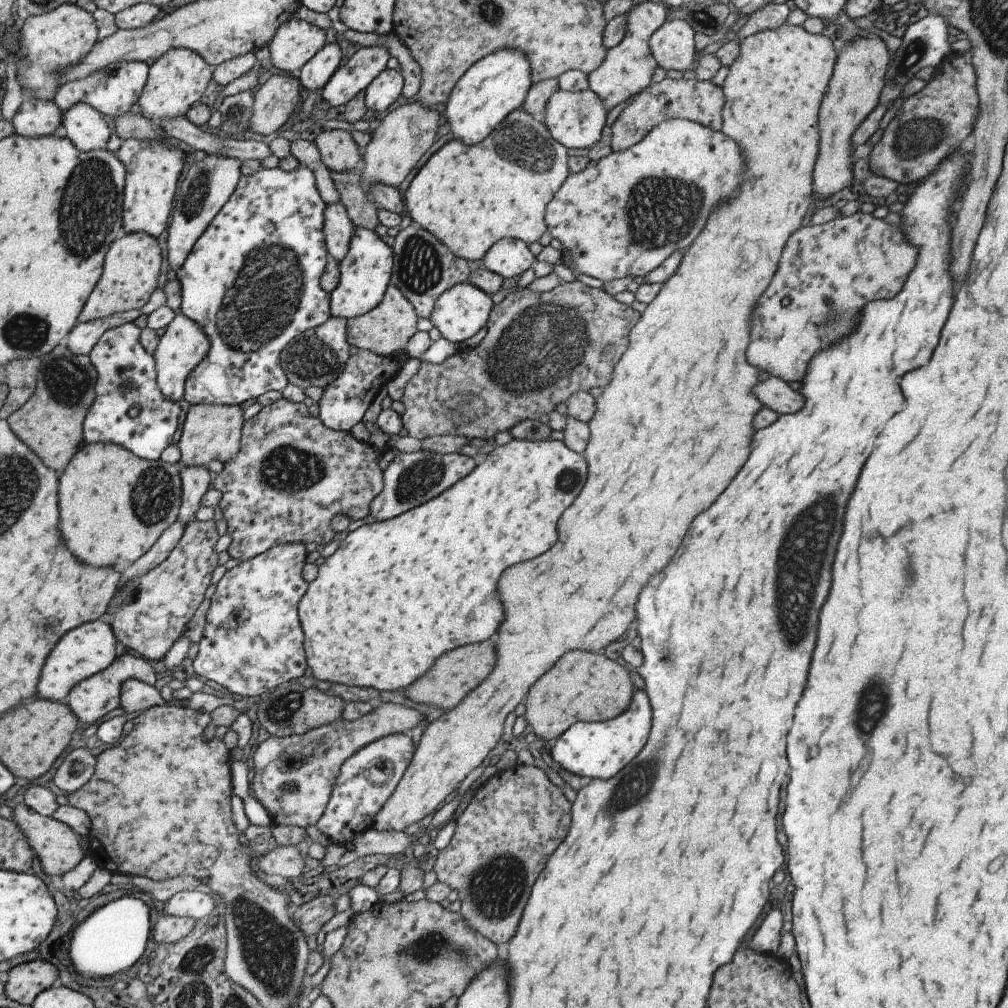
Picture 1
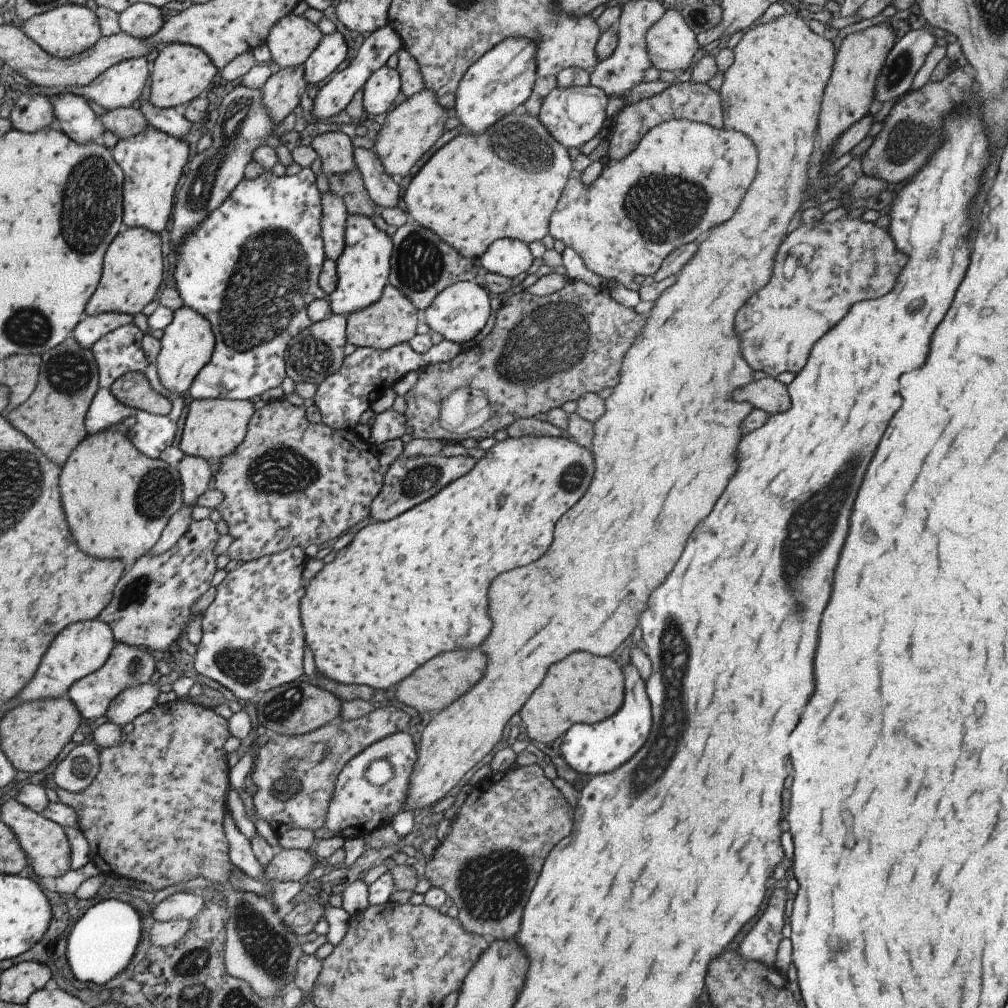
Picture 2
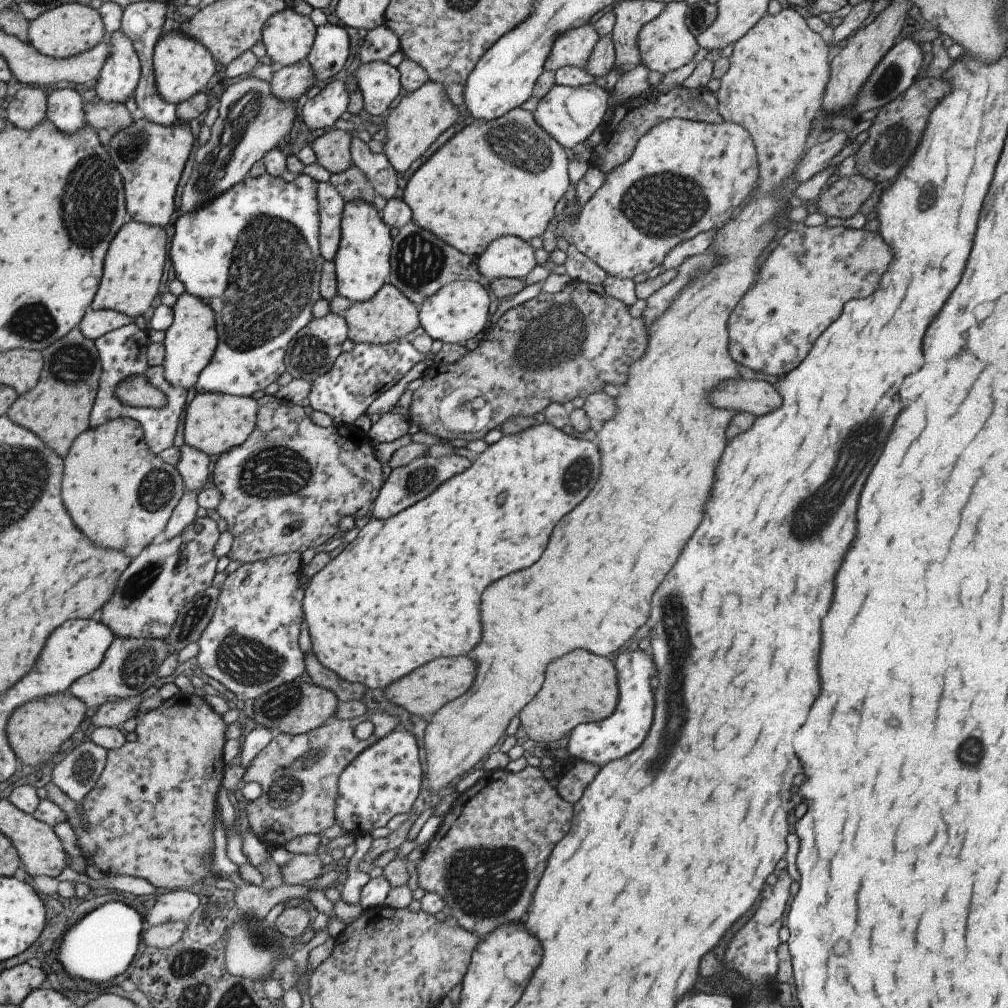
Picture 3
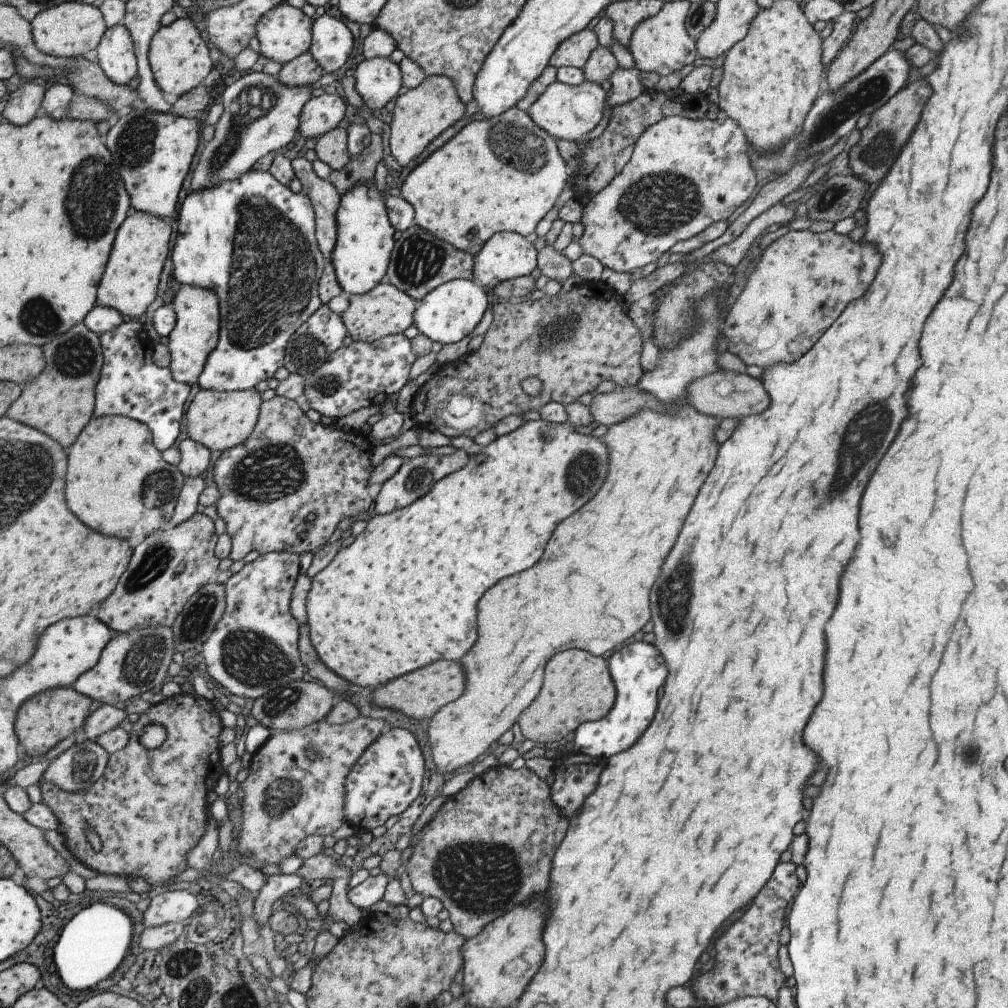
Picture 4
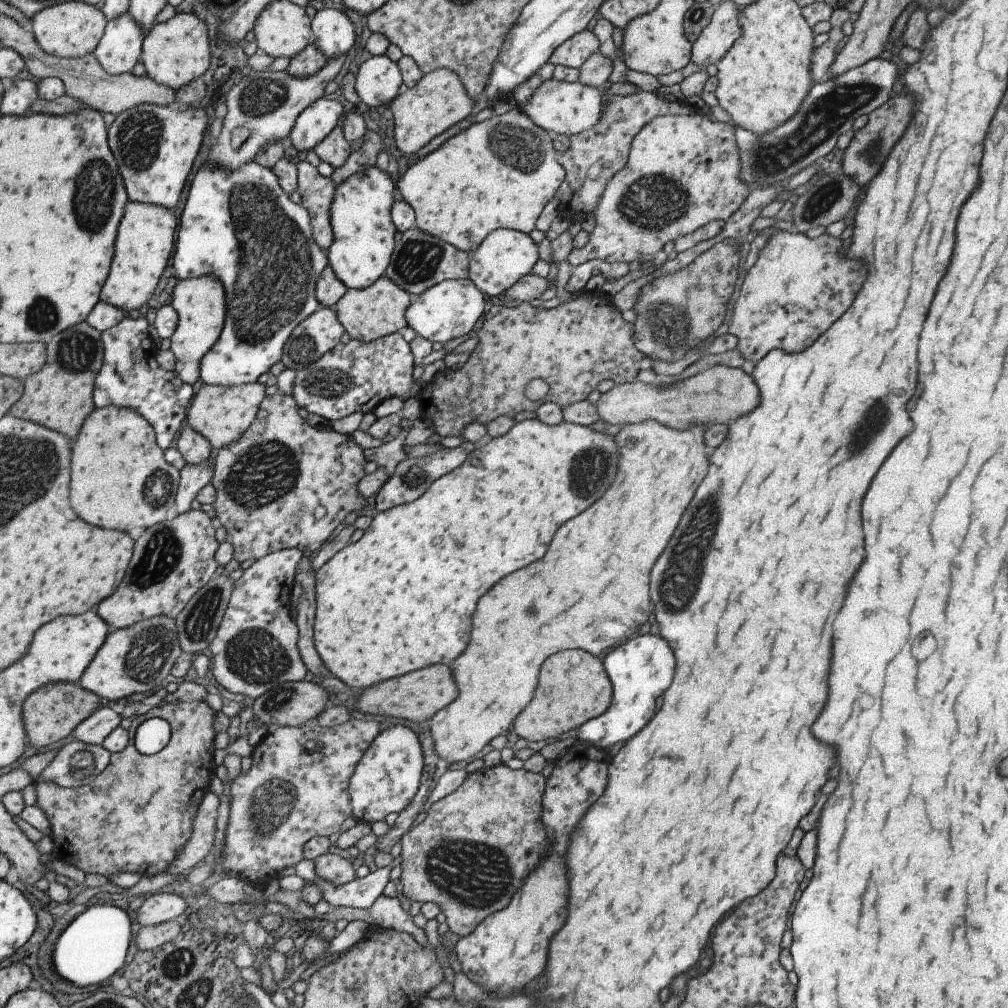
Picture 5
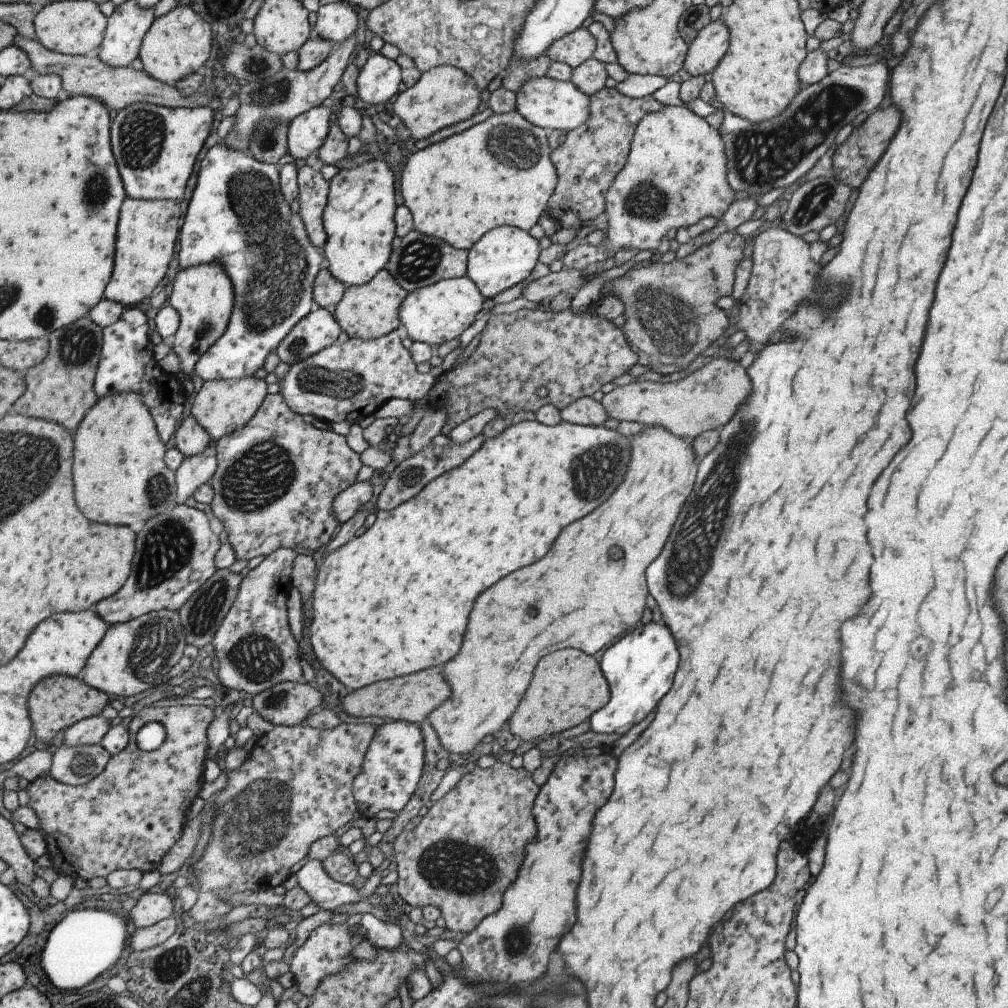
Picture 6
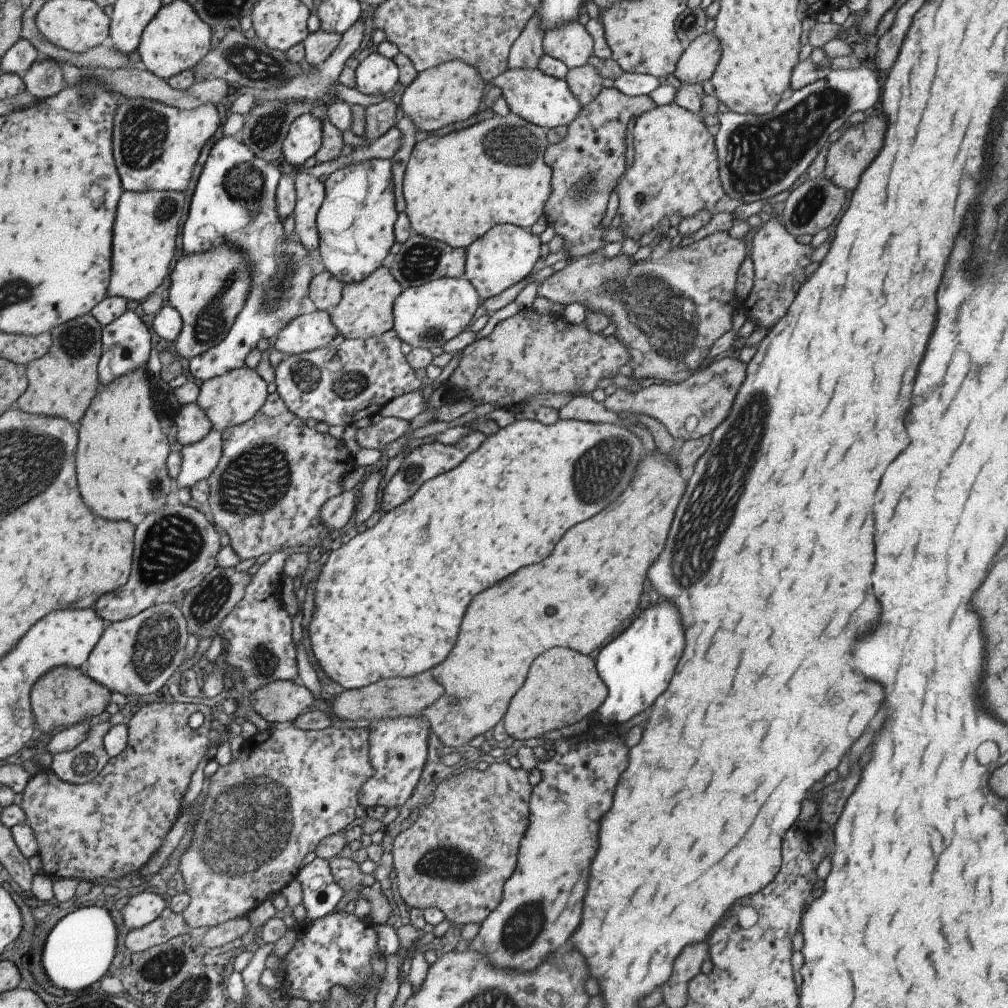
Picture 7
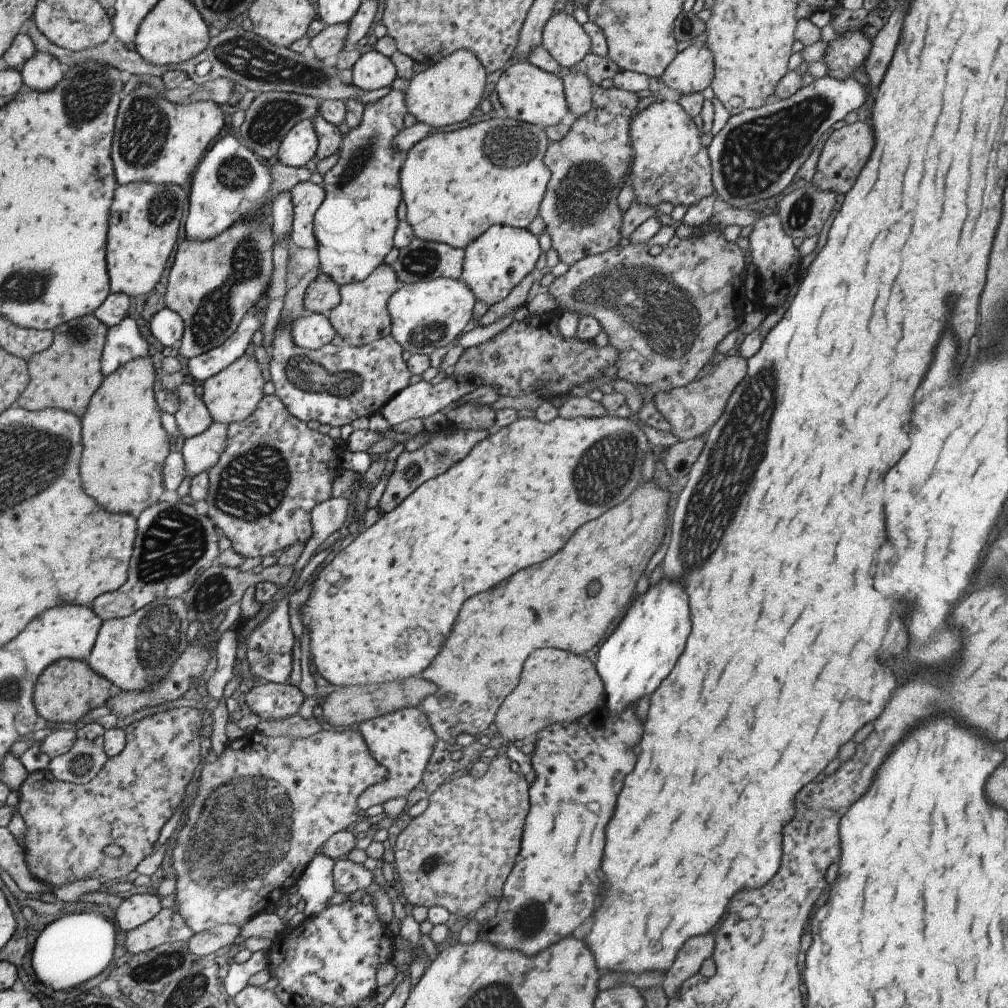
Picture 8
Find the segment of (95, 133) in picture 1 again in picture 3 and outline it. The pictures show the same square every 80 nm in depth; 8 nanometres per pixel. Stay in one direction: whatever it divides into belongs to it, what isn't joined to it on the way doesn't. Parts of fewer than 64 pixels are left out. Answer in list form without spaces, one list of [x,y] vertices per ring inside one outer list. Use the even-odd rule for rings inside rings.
[[[56,88],[46,96],[44,118],[53,123],[55,128],[71,134],[87,125],[82,111],[83,100],[71,88]]]

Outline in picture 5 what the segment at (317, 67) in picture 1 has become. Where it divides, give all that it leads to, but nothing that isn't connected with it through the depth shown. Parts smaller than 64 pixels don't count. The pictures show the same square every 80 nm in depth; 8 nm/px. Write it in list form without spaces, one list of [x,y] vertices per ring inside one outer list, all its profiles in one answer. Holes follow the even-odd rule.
[[[322,7],[310,20],[311,43],[325,56],[326,60],[345,56],[355,38],[353,23],[341,10]]]

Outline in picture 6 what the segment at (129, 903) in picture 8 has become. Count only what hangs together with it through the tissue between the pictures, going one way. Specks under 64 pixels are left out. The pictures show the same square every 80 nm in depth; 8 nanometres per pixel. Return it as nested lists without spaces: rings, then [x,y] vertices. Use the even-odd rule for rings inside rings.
[[[143,893],[128,911],[128,920],[131,920],[133,926],[137,928],[151,926],[171,914],[173,910],[171,901],[172,899],[165,894]]]

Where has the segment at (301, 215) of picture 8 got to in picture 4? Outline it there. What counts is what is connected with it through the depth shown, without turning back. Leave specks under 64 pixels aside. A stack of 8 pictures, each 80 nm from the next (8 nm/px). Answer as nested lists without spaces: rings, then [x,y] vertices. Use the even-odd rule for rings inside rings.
[[[305,157],[295,158],[290,165],[301,184],[302,193],[309,199],[313,209],[316,245],[324,260],[330,262],[336,239],[335,211],[340,196],[327,179],[319,178],[313,173],[311,163]]]

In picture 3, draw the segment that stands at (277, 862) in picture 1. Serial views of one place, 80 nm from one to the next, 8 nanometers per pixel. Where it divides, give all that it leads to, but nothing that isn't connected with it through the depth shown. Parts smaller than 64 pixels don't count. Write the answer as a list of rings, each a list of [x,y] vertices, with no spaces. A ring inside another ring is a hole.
[[[318,854],[291,855],[280,868],[284,884],[310,884],[326,870]]]

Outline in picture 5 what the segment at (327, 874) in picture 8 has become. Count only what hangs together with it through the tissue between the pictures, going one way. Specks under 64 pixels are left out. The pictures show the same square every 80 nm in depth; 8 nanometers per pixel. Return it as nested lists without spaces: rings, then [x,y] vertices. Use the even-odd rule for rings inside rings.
[[[398,855],[387,866],[378,868],[360,879],[355,878],[339,886],[335,886],[328,880],[321,878],[315,872],[314,862],[311,859],[302,858],[294,868],[296,875],[304,880],[305,884],[310,883],[316,887],[321,898],[331,908],[334,906],[351,906],[351,908],[368,909],[373,901],[382,894],[383,887],[389,881],[389,872],[400,861],[401,855]]]

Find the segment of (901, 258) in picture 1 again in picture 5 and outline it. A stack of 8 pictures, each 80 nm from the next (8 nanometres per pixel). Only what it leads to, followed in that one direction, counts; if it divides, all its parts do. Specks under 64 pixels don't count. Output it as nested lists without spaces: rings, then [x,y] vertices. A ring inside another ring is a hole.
[[[775,231],[767,237],[755,263],[744,275],[728,328],[728,332],[737,338],[735,348],[744,360],[756,363],[773,349],[801,352],[819,336],[819,332],[825,332],[835,318],[849,308],[855,292],[865,280],[865,266],[855,260],[841,260],[841,256],[837,256],[839,244],[837,238],[829,238],[825,233],[809,239],[804,233]]]

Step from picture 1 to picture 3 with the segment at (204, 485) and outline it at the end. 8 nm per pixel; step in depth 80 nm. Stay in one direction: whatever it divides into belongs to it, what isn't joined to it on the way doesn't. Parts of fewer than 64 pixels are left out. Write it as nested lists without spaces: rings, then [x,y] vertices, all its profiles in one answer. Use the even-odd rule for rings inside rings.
[[[185,443],[178,448],[178,452],[175,468],[182,478],[184,488],[199,492],[209,476],[210,458],[203,451],[198,451]]]

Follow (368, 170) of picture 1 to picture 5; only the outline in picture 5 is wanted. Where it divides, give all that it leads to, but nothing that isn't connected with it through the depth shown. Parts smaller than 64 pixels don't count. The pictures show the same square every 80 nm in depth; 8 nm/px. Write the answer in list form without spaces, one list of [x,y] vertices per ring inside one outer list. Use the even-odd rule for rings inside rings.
[[[438,68],[424,73],[413,88],[398,93],[389,102],[392,122],[395,125],[393,127],[393,144],[400,153],[413,154],[417,152],[431,138],[453,126],[455,122],[467,118],[471,112],[473,101],[474,99],[466,95],[463,83],[455,73],[446,68]]]

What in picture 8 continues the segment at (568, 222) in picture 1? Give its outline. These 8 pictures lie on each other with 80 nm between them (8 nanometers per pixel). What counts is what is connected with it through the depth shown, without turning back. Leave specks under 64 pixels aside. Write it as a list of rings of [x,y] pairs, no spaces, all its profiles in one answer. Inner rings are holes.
[[[660,100],[649,104],[641,112],[637,112],[629,124],[628,135],[632,148],[633,160],[630,163],[631,176],[633,176],[631,188],[633,200],[639,204],[657,206],[660,202],[667,202],[673,207],[682,205],[686,208],[693,206],[695,202],[701,202],[701,198],[715,196],[711,183],[711,162],[707,154],[707,146],[702,146],[699,138],[702,133],[698,120],[689,118],[685,110],[675,102]]]

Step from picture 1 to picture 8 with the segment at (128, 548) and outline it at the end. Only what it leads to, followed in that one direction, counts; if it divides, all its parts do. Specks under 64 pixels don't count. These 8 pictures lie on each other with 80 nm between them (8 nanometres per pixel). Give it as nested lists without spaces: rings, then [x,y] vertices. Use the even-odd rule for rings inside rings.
[[[148,356],[135,358],[119,366],[115,372],[102,378],[103,382],[89,400],[89,406],[81,418],[81,484],[83,490],[107,512],[129,512],[137,514],[149,504],[157,504],[165,490],[161,472],[165,458],[170,454],[168,435],[161,427],[159,410],[153,397],[155,368]]]

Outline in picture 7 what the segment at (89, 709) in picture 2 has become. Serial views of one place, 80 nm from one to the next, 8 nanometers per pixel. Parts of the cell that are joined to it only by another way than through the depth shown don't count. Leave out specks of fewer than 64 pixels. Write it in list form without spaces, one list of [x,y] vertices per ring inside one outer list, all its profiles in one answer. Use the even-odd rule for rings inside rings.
[[[156,604],[135,616],[108,623],[80,671],[123,696],[156,692],[180,668],[187,634],[179,604]]]

